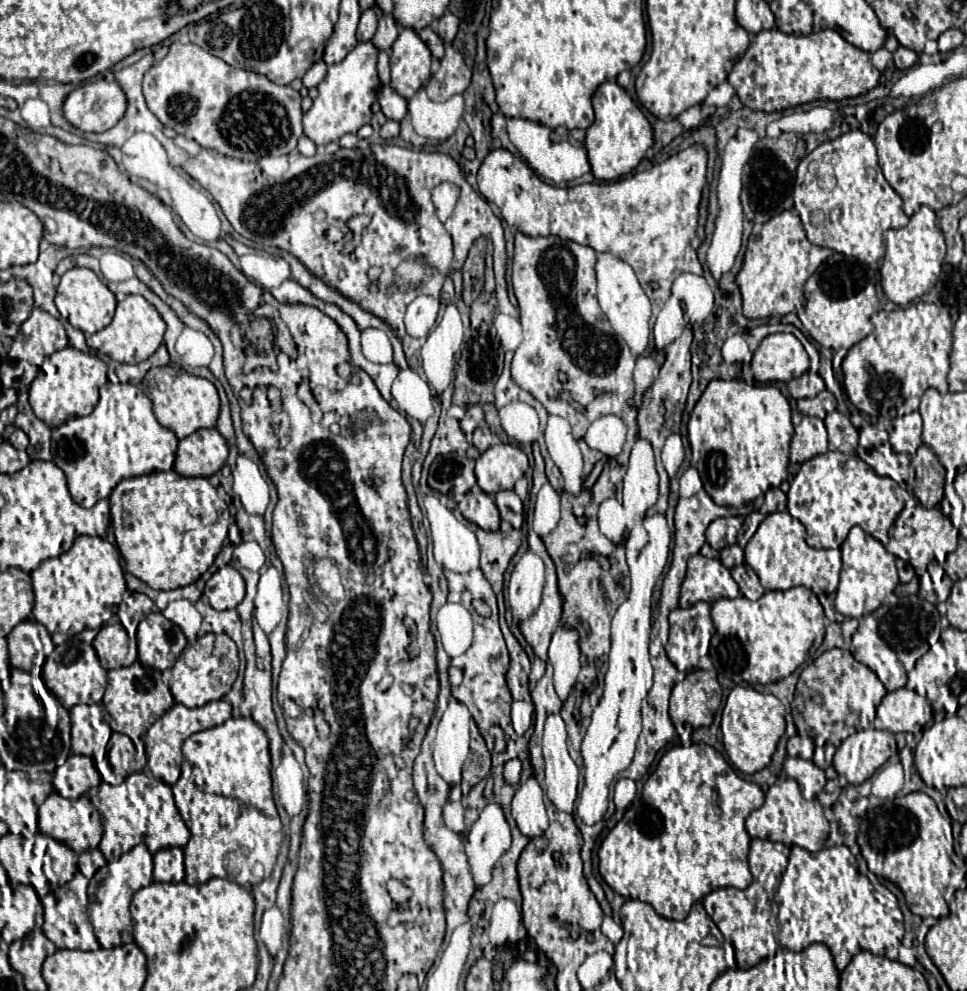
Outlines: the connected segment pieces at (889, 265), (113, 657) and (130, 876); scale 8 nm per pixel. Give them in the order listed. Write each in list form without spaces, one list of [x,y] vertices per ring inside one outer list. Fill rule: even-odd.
[[[923,205],[905,227],[885,231],[885,247],[887,253],[881,265],[881,287],[889,301],[907,305],[925,295],[935,285],[945,259],[945,239],[931,207]]]
[[[121,623],[106,624],[95,637],[95,651],[103,669],[117,669],[125,665],[129,640]]]
[[[137,845],[125,855],[121,855],[119,861],[107,863],[89,883],[89,919],[95,929],[95,937],[101,943],[101,947],[111,949],[125,943],[133,943],[133,923],[129,905],[133,899],[133,893],[141,887],[147,887],[153,883],[153,857],[147,851],[145,845]]]

